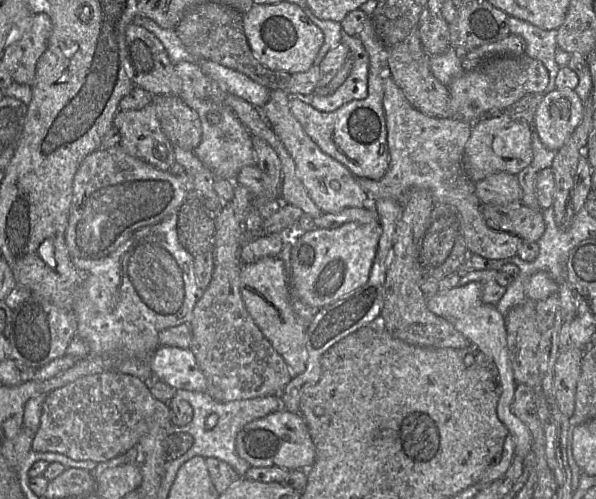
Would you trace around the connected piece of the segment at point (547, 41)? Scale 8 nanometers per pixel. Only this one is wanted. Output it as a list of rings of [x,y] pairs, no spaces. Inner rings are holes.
[[[512,16],[508,17],[508,25],[511,34],[523,39],[525,54],[542,62],[547,69],[549,82],[544,95],[556,89],[555,78],[561,68],[555,61],[557,30],[544,30]]]

